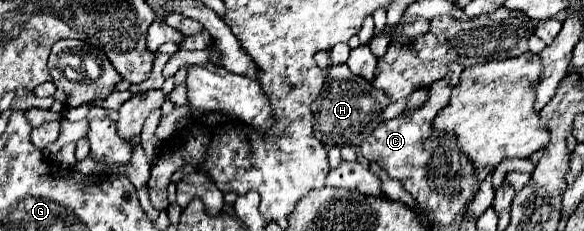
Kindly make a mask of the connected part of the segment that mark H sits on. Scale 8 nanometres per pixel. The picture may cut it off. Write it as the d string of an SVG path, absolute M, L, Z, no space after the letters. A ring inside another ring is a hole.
M345 63L331 65L327 71L327 79L317 103L311 105L313 115L313 133L325 147L333 145L353 145L359 147L365 137L379 125L383 109L389 105L387 97L381 91L375 91L371 83L355 77Z

